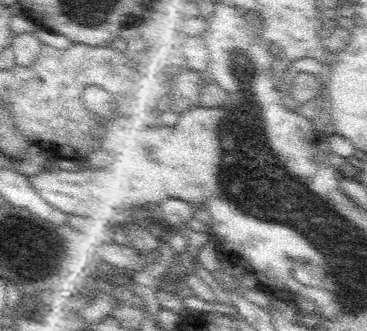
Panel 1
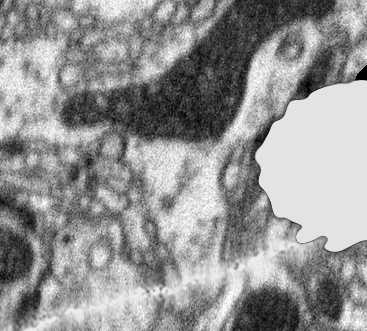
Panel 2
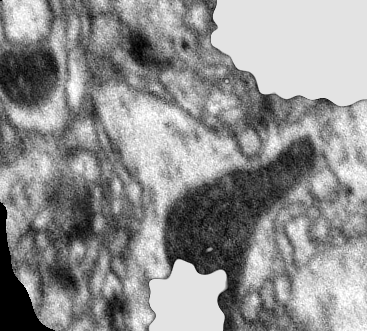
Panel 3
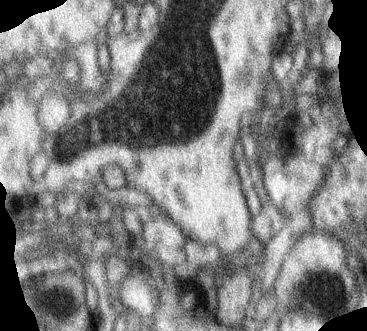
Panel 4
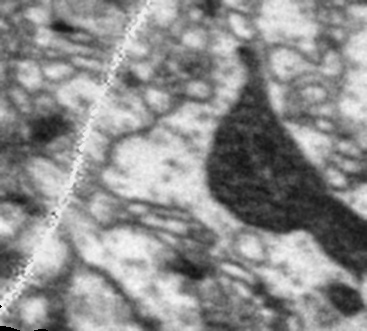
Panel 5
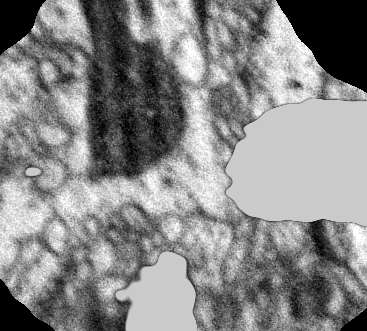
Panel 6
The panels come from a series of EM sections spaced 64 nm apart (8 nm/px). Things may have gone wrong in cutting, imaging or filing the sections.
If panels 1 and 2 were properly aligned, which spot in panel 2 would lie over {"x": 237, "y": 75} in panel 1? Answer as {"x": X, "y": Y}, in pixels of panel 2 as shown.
{"x": 93, "y": 116}

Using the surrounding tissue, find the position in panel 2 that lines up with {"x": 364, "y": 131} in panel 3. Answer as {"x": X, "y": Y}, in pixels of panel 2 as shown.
{"x": 7, "y": 94}

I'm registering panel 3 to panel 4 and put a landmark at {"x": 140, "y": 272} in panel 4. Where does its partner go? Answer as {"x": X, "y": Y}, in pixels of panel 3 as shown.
{"x": 202, "y": 52}

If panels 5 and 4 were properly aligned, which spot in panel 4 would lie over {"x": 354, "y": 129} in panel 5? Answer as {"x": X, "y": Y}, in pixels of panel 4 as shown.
{"x": 95, "y": 21}

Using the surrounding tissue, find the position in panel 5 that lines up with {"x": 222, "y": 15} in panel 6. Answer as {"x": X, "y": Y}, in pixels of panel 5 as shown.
{"x": 251, "y": 301}

